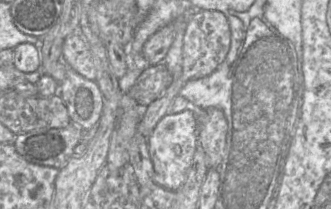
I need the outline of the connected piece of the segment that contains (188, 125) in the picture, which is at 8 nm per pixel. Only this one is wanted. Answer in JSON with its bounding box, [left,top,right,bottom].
[148,109,197,191]

